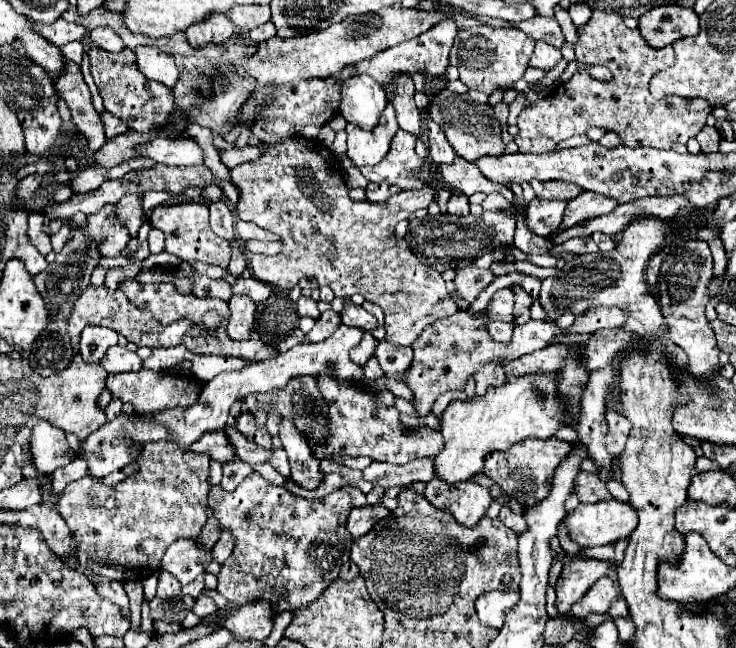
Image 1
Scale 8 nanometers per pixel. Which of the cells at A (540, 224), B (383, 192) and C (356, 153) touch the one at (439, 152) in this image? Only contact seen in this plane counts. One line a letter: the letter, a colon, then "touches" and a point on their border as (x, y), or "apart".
A: apart
B: apart
C: apart

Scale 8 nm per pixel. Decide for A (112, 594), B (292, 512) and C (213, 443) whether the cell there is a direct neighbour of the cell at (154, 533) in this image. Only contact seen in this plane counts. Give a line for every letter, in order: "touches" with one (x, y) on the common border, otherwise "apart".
A: touches (109, 579)
B: touches (207, 496)
C: touches (199, 453)

